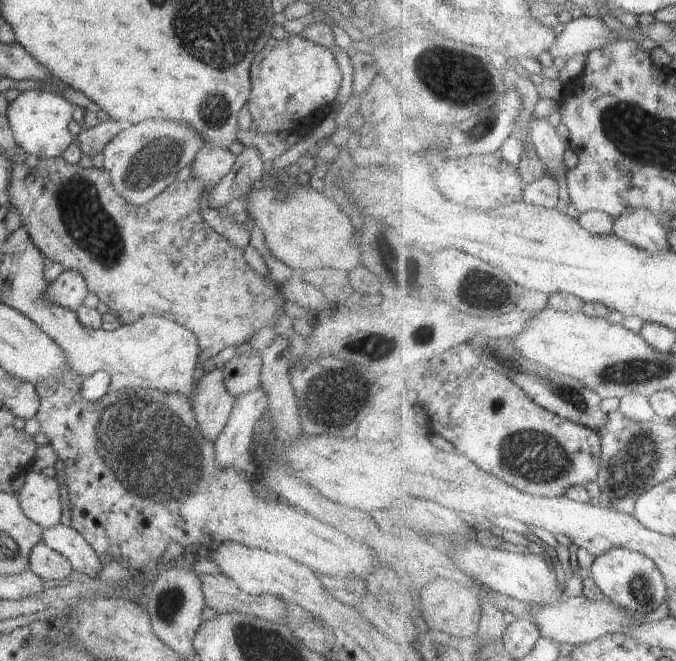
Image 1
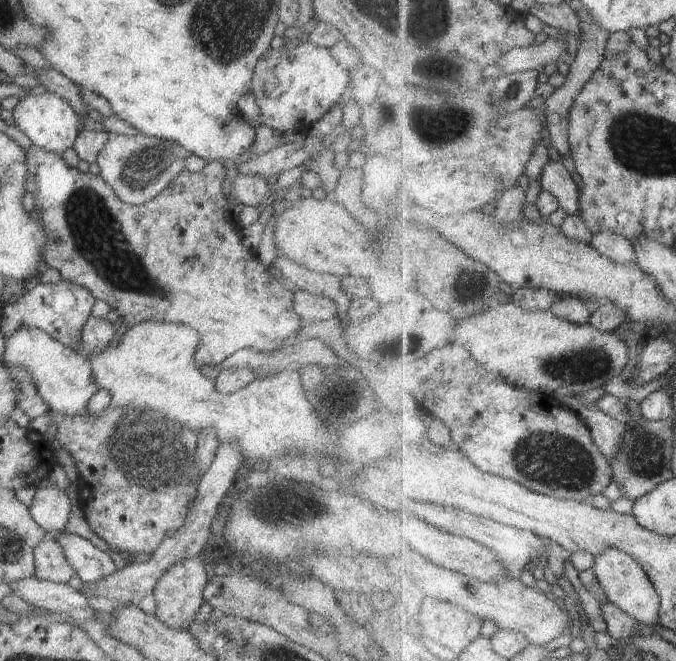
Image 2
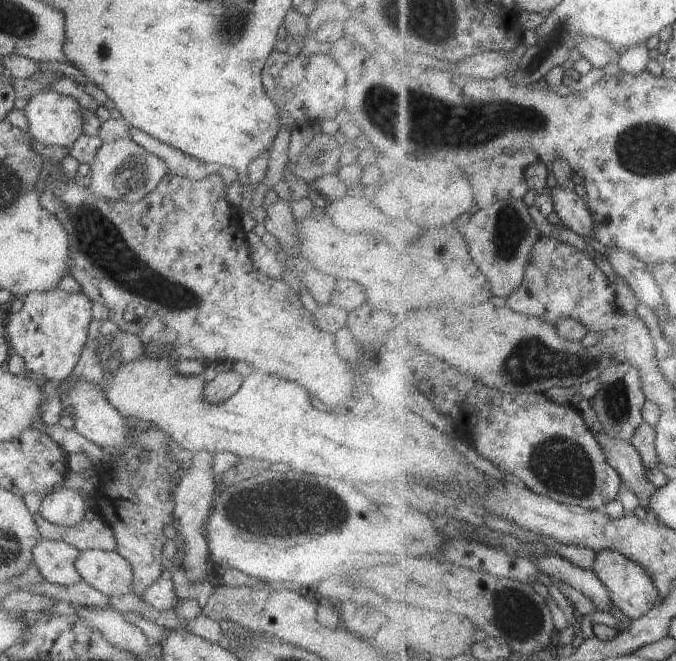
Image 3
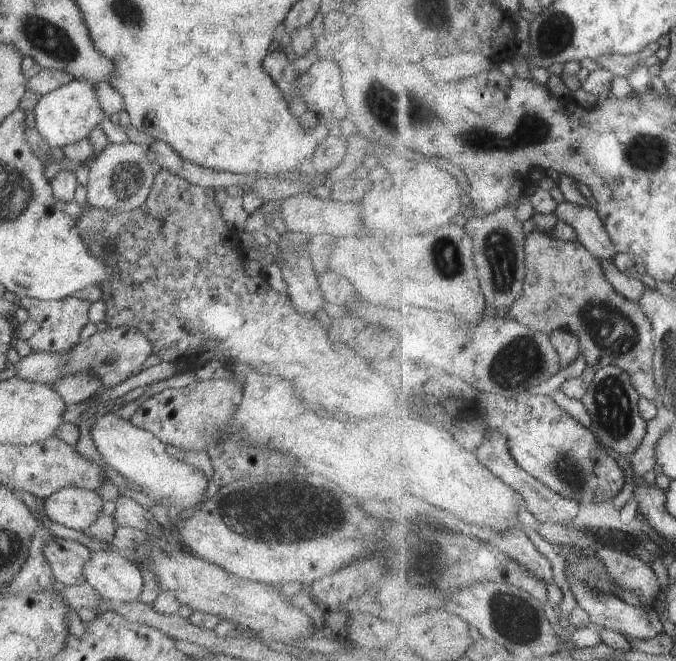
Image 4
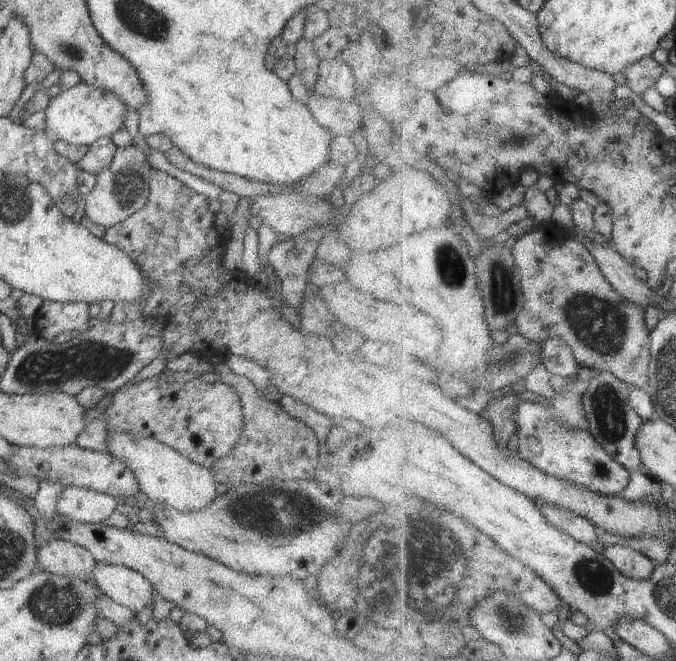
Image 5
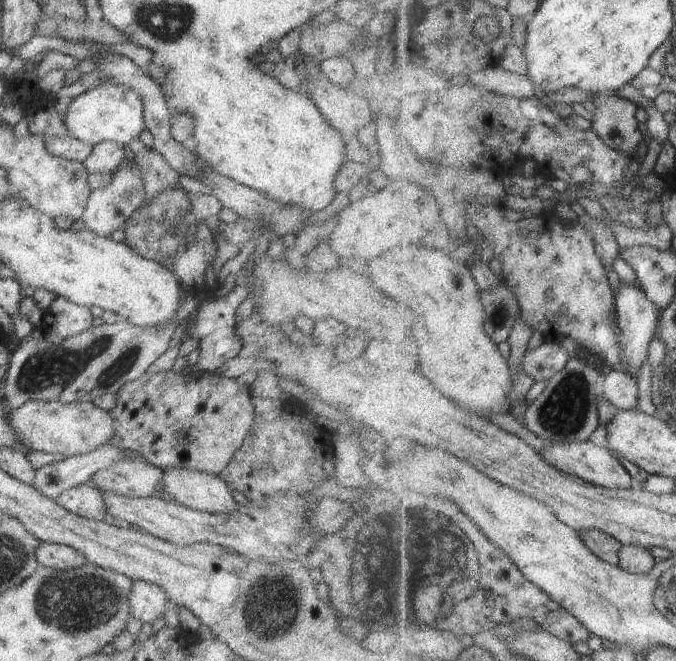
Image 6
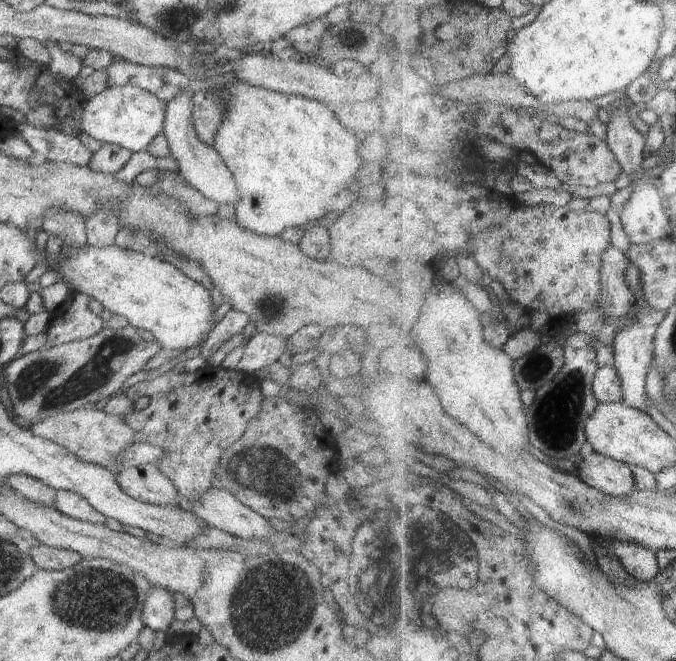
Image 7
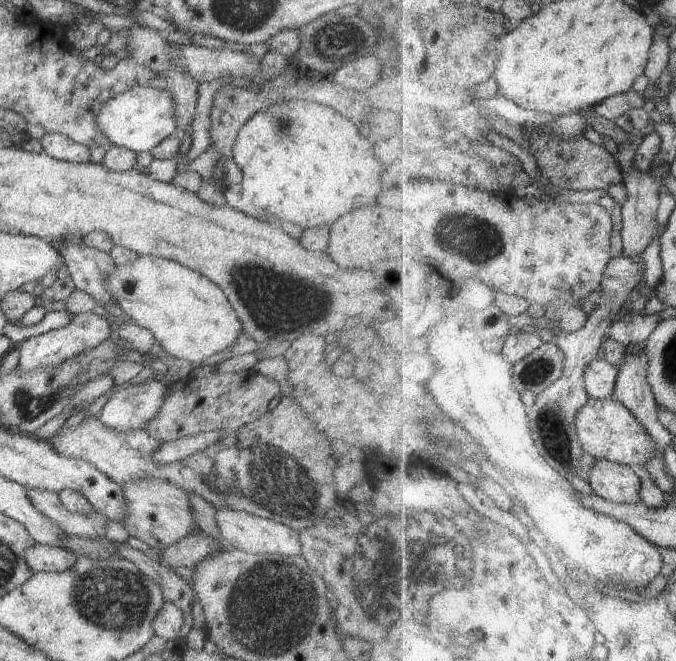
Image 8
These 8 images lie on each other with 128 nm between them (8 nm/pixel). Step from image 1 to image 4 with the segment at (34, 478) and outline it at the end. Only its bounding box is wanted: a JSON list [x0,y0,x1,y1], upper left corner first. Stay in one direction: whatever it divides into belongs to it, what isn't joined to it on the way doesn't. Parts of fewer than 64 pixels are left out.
[43,487,103,532]

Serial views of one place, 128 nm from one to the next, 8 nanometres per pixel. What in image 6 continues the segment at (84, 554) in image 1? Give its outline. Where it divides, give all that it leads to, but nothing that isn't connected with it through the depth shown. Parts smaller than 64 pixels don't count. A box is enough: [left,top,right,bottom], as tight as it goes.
[128,579,170,625]

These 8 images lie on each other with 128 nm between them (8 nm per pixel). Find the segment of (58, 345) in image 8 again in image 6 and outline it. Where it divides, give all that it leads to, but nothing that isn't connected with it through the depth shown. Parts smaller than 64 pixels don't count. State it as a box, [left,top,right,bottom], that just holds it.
[41,296,94,340]

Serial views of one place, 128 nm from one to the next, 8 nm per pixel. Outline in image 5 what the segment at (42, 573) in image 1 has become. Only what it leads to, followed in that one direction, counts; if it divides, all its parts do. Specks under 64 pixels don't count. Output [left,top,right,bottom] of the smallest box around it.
[37,538,97,578]

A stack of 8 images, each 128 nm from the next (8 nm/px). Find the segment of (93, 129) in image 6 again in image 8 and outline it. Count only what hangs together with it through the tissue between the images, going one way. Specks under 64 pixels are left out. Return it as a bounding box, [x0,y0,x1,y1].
[95,85,177,153]

